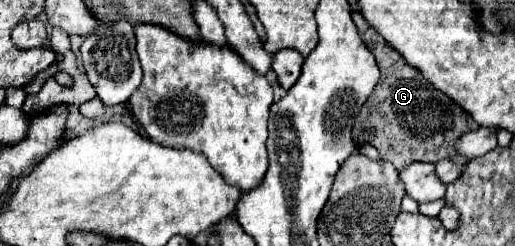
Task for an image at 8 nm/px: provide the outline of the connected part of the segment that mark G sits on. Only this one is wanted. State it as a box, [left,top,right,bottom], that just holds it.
[353,27,479,171]

